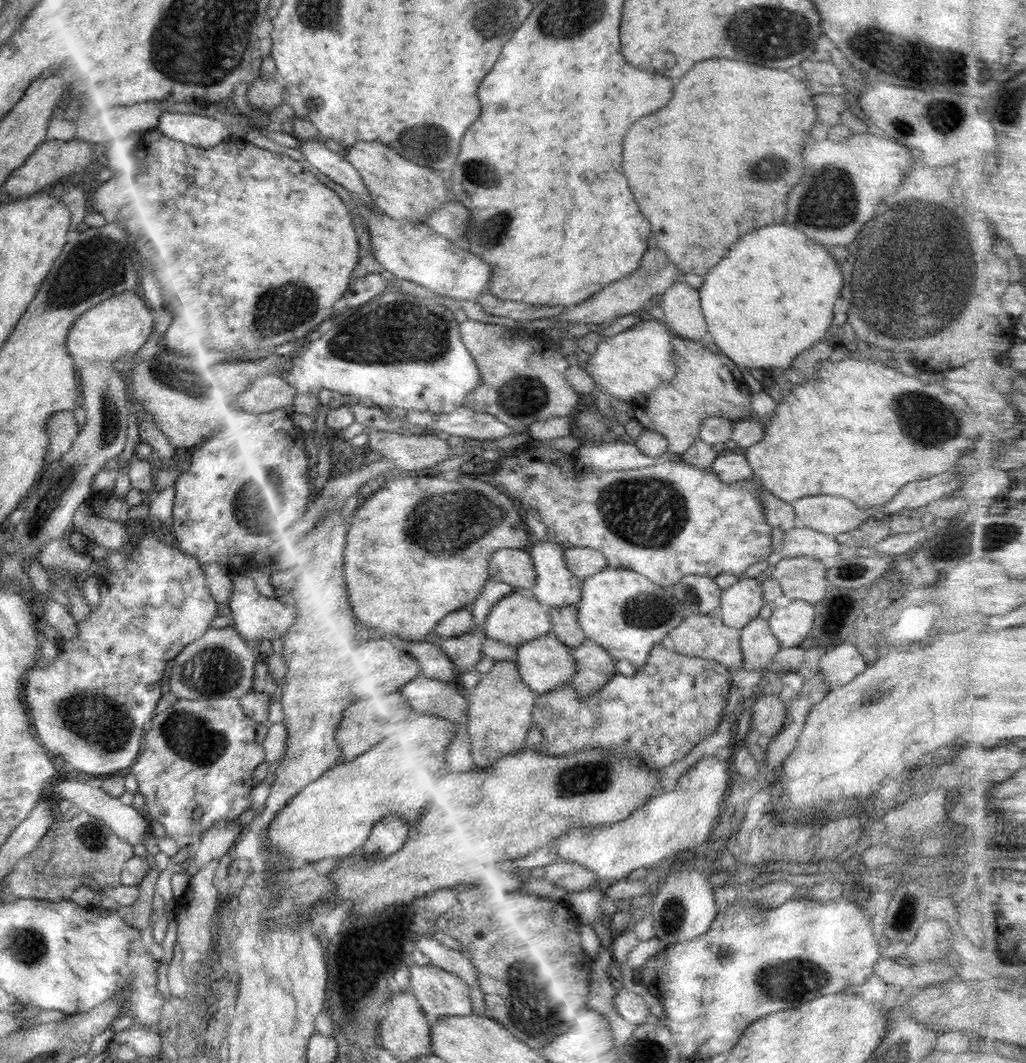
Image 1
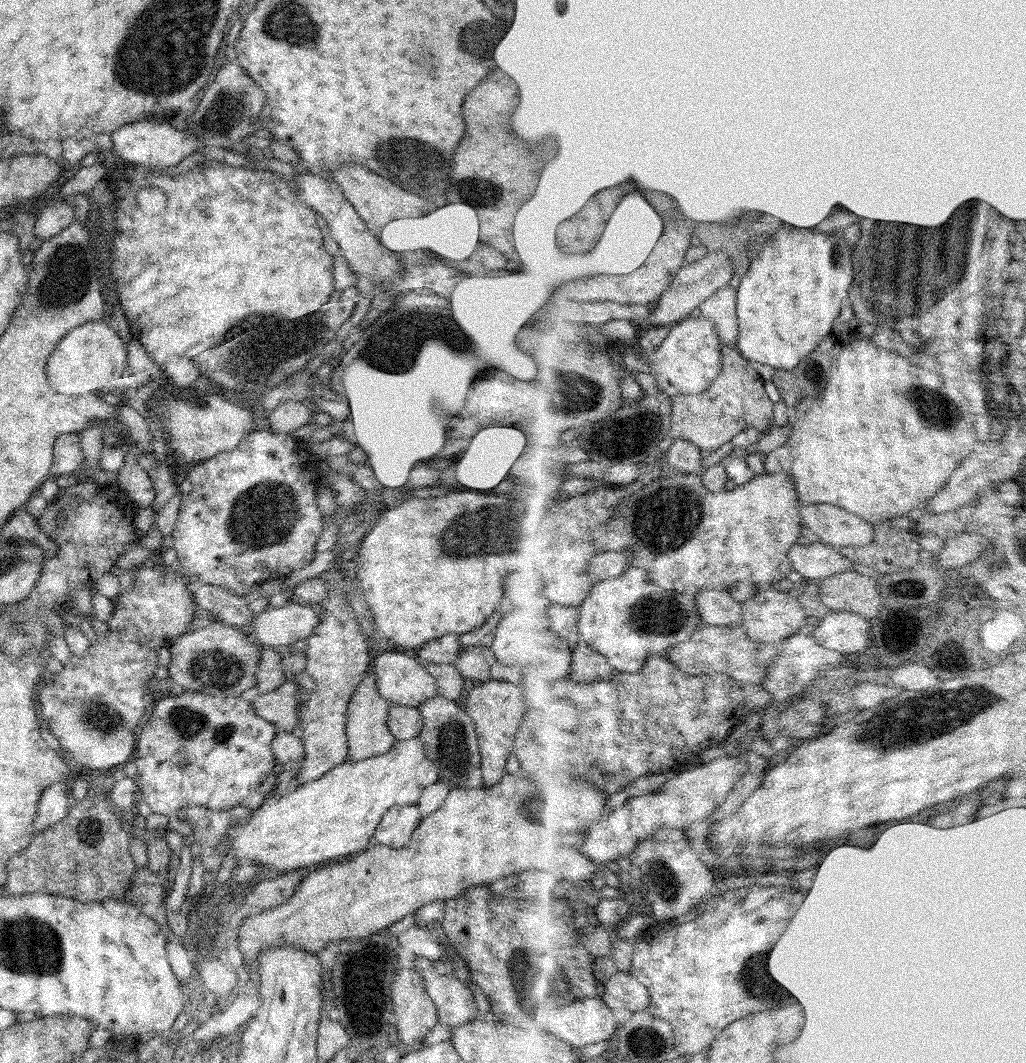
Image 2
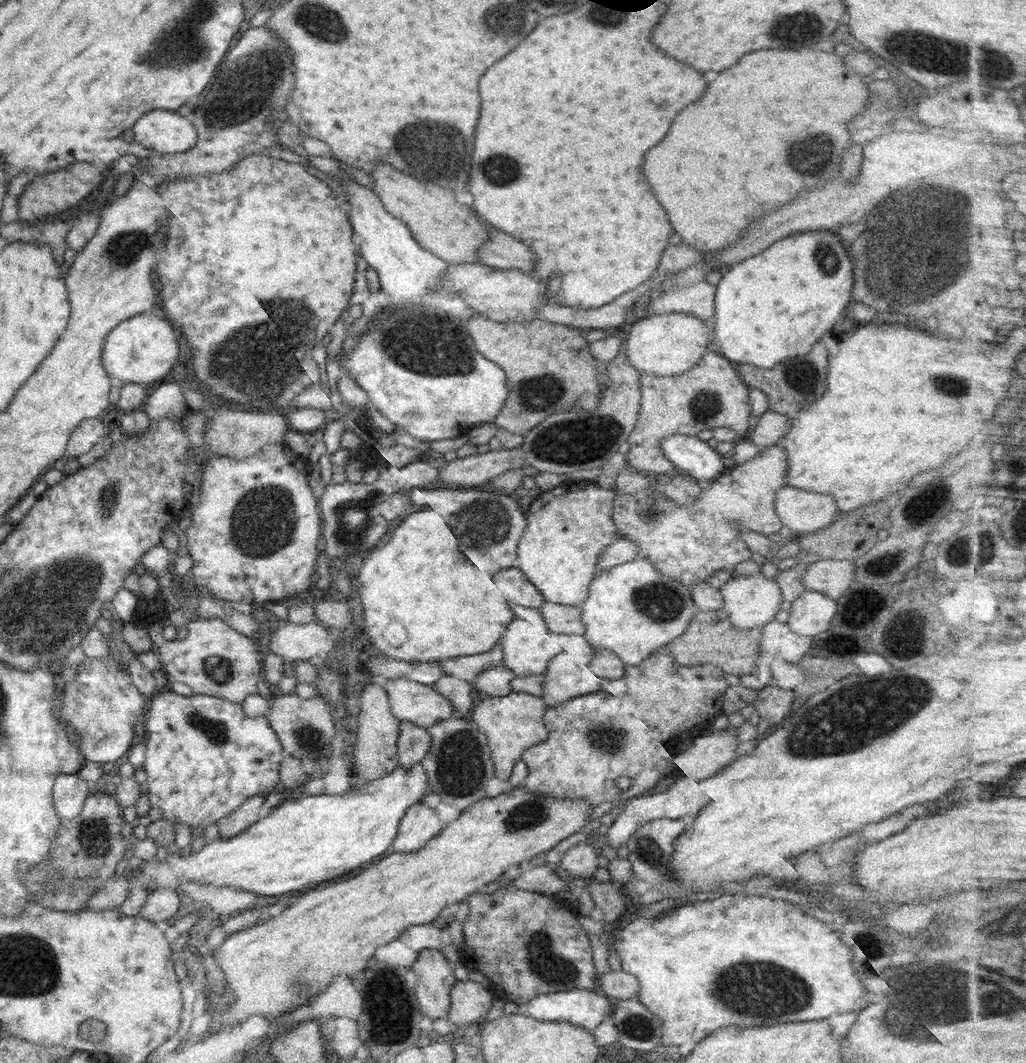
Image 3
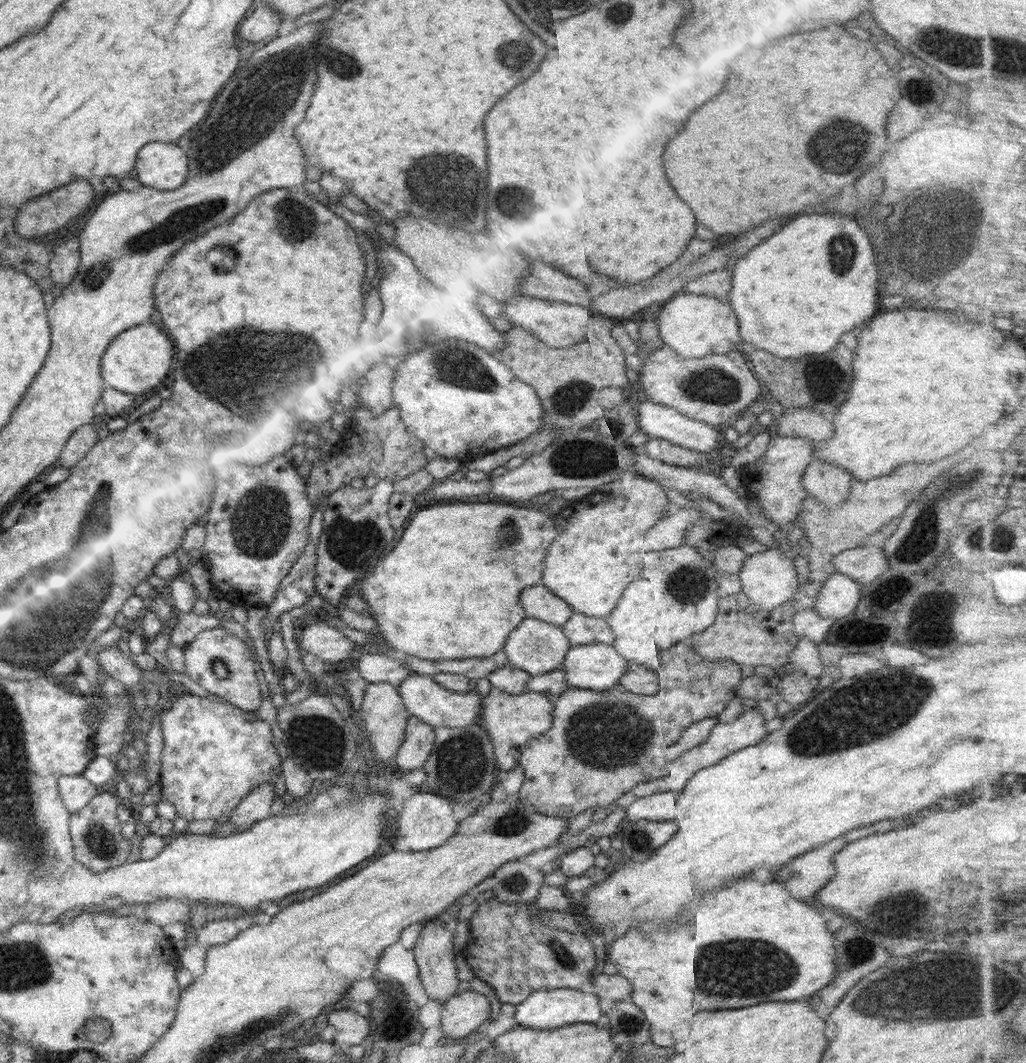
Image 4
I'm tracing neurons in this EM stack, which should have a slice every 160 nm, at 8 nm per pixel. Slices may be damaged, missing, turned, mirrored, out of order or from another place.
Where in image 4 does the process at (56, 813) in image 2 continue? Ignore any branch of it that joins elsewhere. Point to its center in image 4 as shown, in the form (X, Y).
(77, 792)

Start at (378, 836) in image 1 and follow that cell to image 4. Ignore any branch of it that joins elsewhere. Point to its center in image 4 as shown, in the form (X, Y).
(426, 821)

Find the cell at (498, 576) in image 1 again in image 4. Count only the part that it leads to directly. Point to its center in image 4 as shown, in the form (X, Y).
(538, 602)

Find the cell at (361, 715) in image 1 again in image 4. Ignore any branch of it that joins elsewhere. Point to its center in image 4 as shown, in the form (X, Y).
(384, 714)

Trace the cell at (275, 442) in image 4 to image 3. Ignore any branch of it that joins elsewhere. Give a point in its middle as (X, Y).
(237, 435)

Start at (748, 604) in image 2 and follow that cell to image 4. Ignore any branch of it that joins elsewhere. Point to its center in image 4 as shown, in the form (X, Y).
(769, 579)

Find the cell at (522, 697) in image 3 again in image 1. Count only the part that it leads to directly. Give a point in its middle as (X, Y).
(500, 715)

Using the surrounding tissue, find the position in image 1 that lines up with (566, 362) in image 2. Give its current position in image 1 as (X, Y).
(526, 359)

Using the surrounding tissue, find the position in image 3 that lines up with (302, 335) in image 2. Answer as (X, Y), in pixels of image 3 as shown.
(293, 322)

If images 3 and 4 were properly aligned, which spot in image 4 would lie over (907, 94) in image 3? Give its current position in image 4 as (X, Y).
(920, 84)

